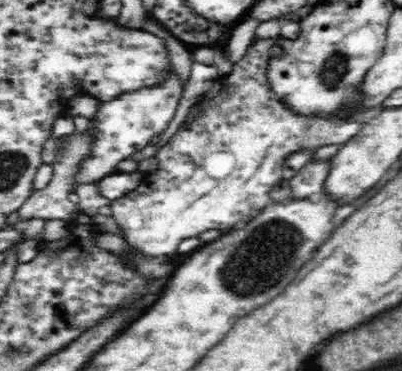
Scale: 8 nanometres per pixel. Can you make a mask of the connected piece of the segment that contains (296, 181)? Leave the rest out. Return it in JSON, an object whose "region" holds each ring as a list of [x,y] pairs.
{"region":[[[312,159],[307,162],[291,179],[288,184],[294,199],[315,197],[324,191],[324,181],[330,171],[331,159]]]}

